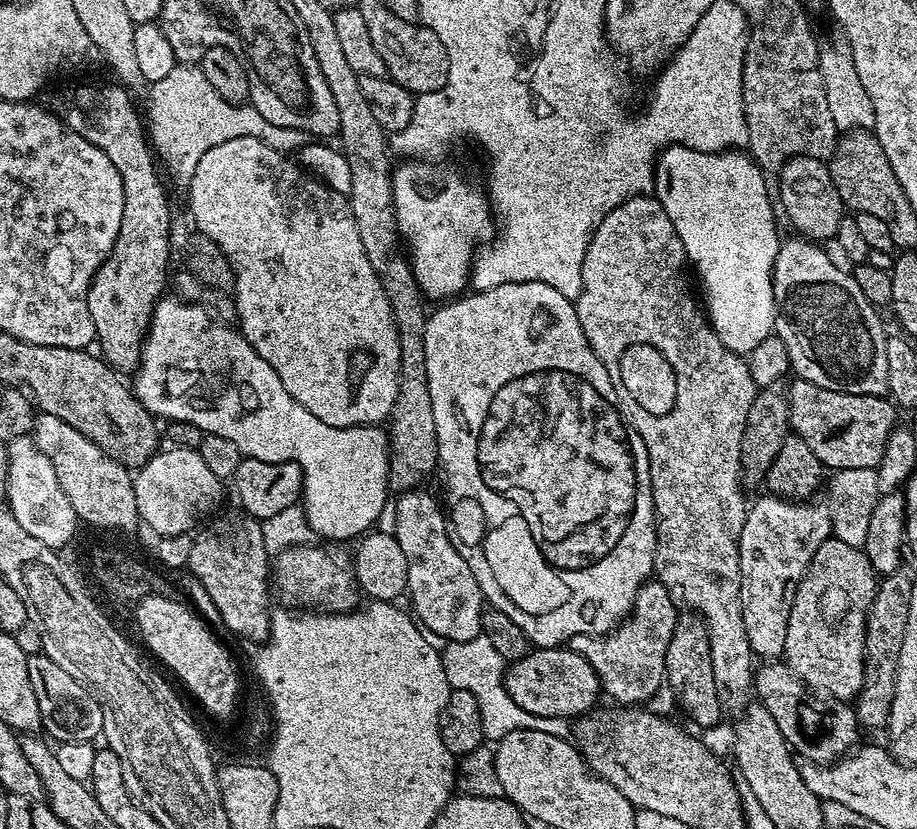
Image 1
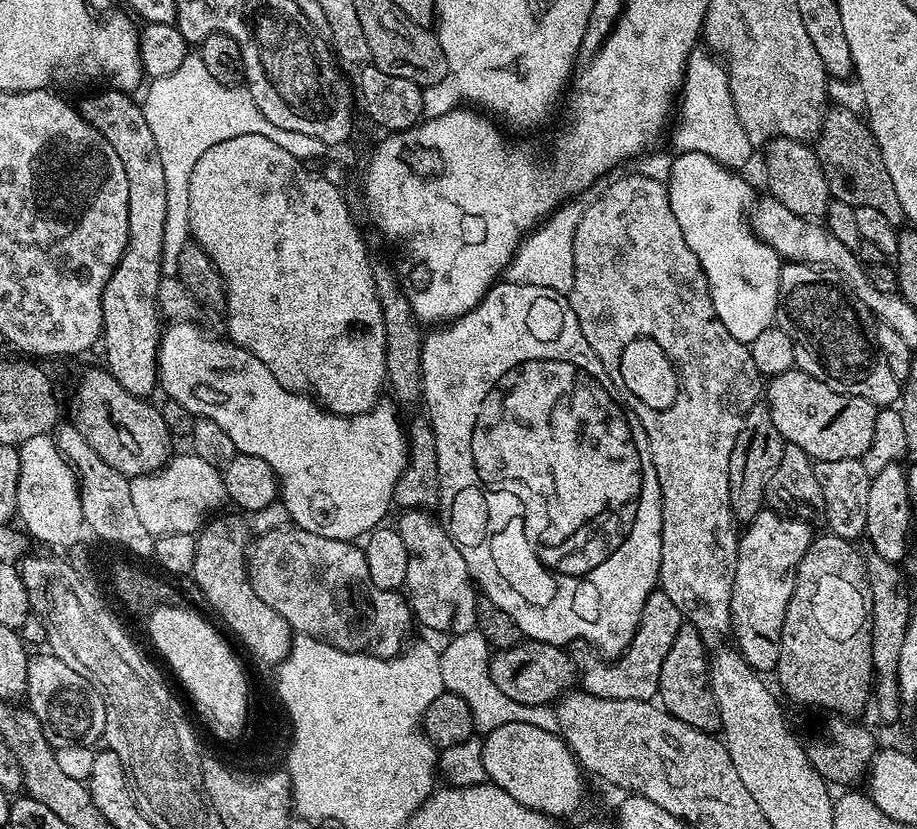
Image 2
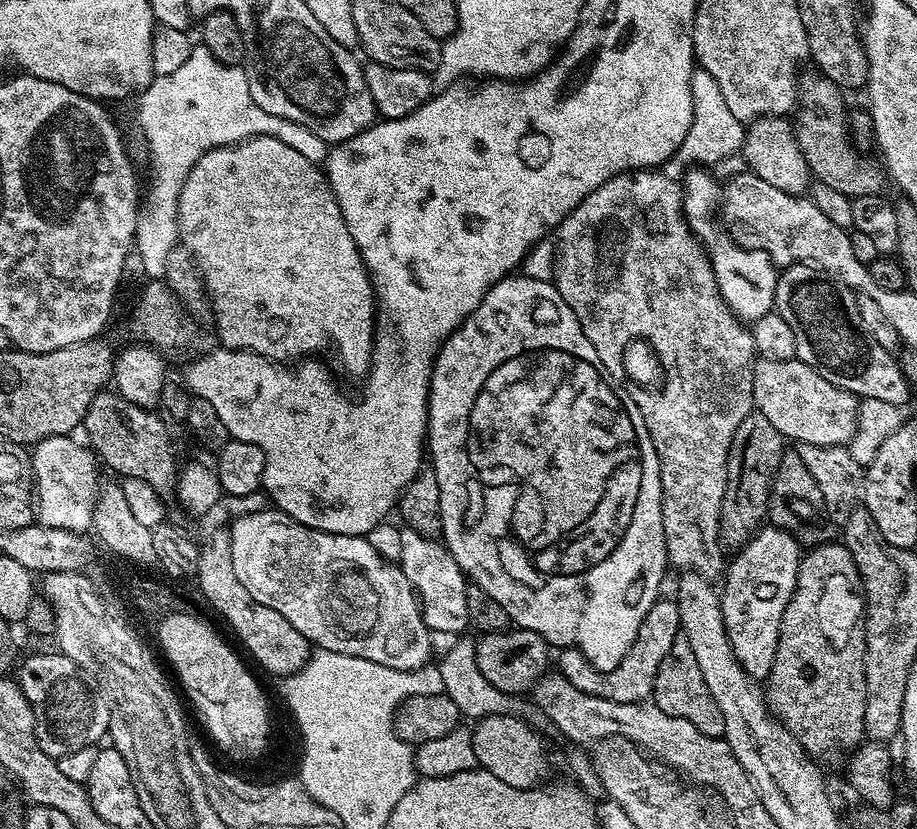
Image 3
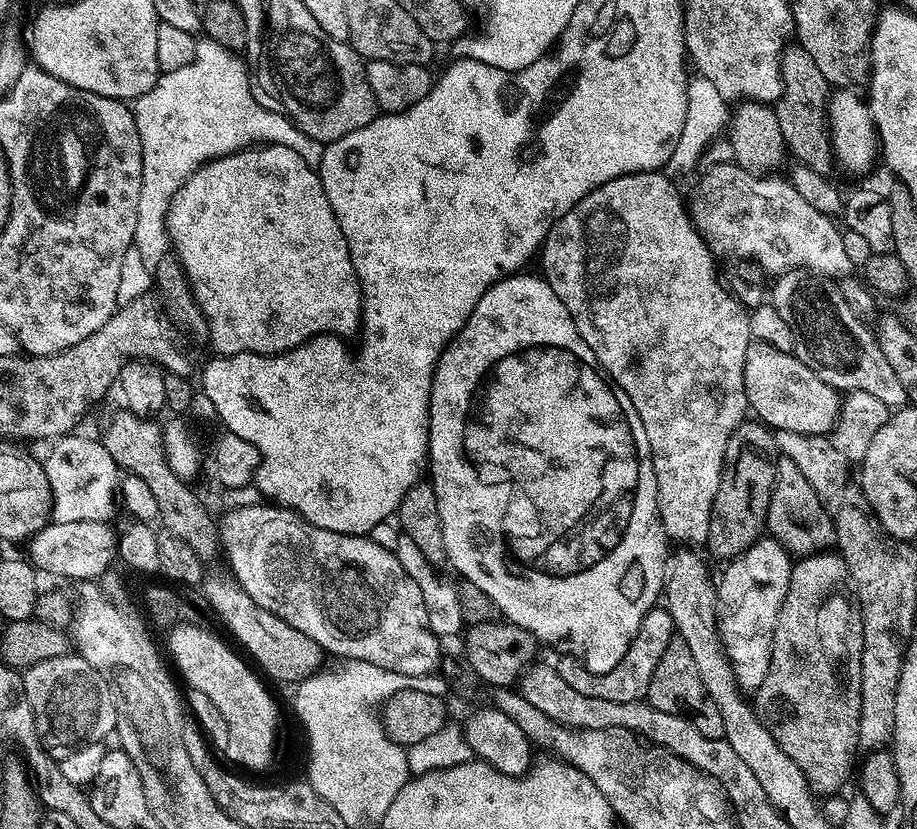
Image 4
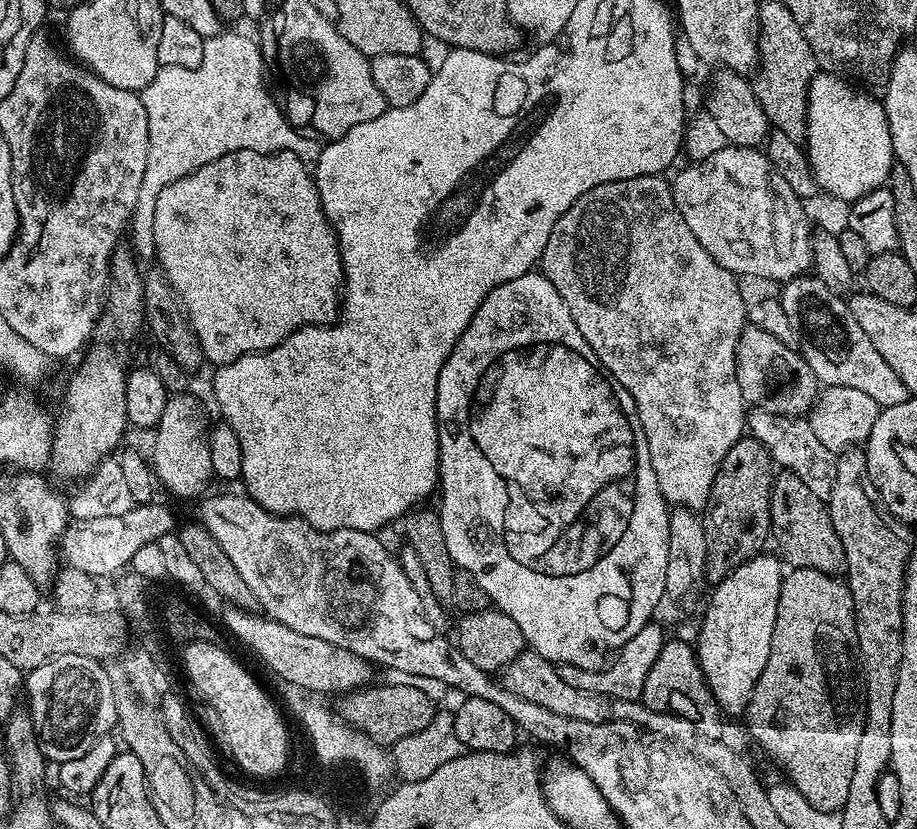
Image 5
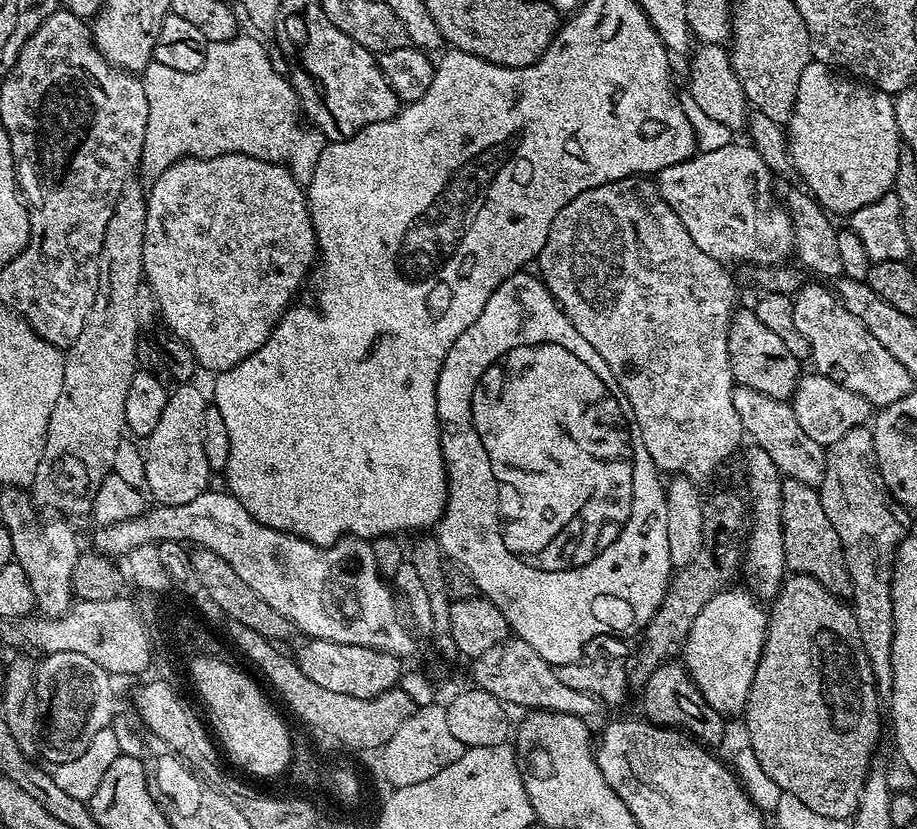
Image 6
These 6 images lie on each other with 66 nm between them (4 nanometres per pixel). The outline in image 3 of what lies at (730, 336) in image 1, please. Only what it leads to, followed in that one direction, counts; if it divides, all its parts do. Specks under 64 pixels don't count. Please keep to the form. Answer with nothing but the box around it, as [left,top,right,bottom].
[682,168,777,322]

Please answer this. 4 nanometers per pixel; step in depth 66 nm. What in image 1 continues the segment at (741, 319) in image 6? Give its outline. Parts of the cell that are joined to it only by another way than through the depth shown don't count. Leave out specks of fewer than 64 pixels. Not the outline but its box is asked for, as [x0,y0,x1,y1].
[787,378,898,469]

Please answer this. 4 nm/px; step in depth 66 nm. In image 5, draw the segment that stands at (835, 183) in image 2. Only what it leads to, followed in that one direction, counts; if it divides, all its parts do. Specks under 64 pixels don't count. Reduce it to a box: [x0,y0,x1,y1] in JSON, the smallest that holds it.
[751,2,818,142]

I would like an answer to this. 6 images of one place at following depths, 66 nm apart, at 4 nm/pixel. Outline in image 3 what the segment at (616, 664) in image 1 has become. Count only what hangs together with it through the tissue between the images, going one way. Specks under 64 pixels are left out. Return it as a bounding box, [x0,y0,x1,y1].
[559,599,682,704]

